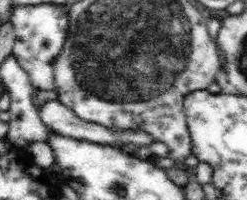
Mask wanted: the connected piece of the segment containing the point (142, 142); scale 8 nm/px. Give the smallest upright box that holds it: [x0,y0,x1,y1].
[38,99,155,150]

